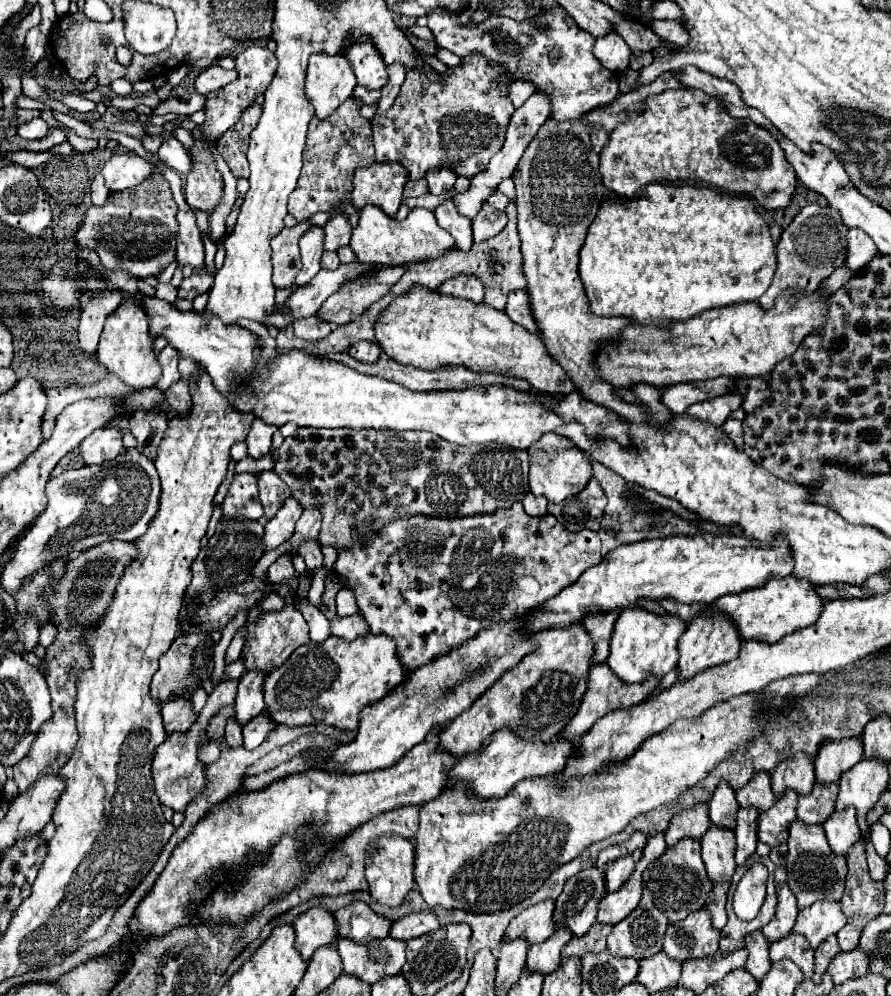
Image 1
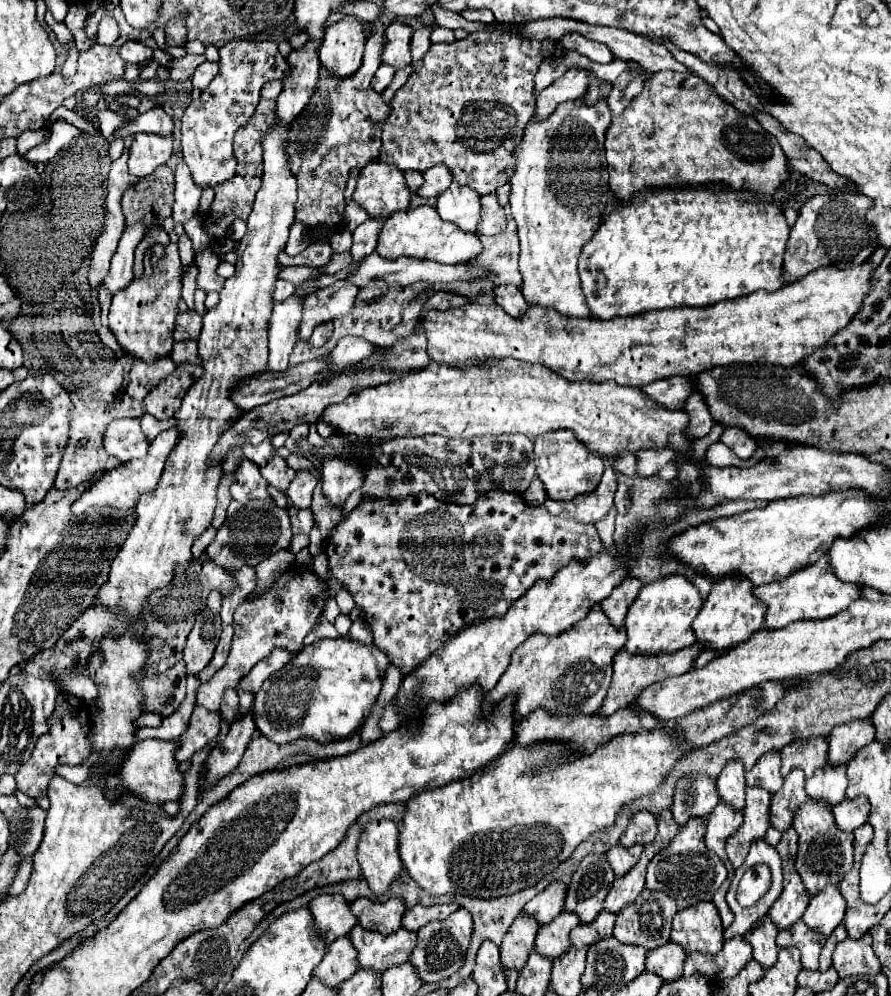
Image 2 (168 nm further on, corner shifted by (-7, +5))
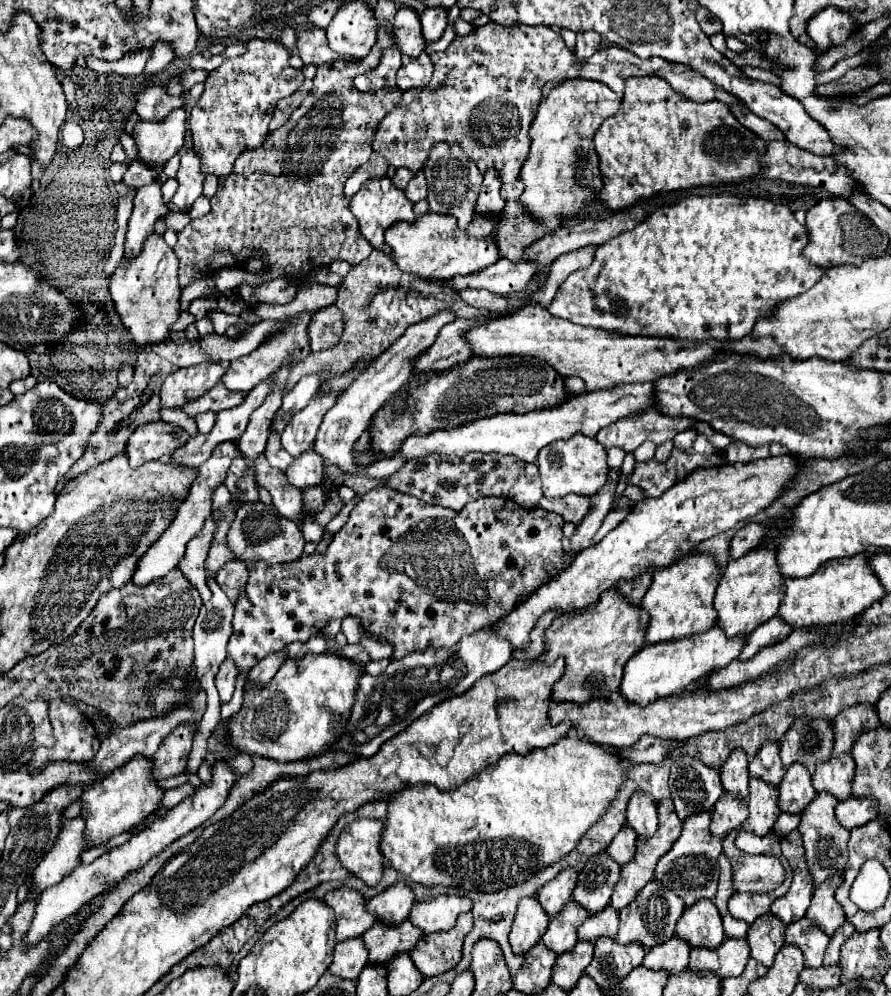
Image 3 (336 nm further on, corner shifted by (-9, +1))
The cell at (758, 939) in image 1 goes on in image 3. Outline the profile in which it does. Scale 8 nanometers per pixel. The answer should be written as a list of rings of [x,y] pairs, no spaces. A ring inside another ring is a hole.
[[[771,913],[761,915],[755,923],[749,925],[749,931],[747,931],[751,957],[769,969],[775,955],[785,945],[783,933],[785,933],[785,925],[775,915]]]

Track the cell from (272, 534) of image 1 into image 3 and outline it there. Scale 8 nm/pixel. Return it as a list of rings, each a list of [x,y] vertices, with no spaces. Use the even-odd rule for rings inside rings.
[[[313,449],[303,453],[287,469],[287,479],[299,491],[319,487],[323,481],[323,459]]]

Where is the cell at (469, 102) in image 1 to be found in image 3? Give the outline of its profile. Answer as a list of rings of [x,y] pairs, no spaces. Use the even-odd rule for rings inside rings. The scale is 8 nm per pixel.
[[[489,21],[483,27],[475,27],[467,37],[455,37],[455,41],[445,49],[445,51],[435,51],[431,53],[433,61],[433,79],[429,85],[421,89],[409,89],[403,95],[403,105],[401,109],[389,113],[377,129],[375,141],[373,141],[373,151],[381,157],[387,159],[389,165],[393,167],[407,167],[413,173],[421,171],[427,155],[437,143],[447,143],[447,145],[459,145],[463,151],[467,151],[467,157],[475,161],[479,171],[495,169],[499,171],[501,183],[513,183],[519,177],[519,169],[523,161],[527,159],[529,151],[529,125],[535,117],[535,111],[539,107],[541,99],[541,89],[547,81],[563,81],[563,79],[573,79],[573,77],[583,77],[583,79],[595,79],[605,83],[609,89],[615,93],[623,93],[623,83],[631,75],[659,75],[661,79],[667,79],[671,87],[685,97],[693,99],[703,99],[699,93],[705,95],[705,87],[709,83],[707,77],[701,77],[699,73],[691,71],[691,67],[683,67],[679,63],[671,63],[665,59],[639,59],[631,55],[631,51],[623,47],[605,47],[597,51],[591,59],[579,63],[573,55],[573,51],[567,49],[563,37],[555,33],[551,27],[527,27],[527,25],[513,25],[513,27],[503,27],[499,23]]]

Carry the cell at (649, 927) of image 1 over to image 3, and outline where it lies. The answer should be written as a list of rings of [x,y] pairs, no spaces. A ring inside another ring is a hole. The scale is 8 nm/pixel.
[[[655,879],[651,883],[647,883],[641,893],[635,897],[635,901],[631,905],[627,905],[625,909],[619,911],[619,933],[617,933],[617,941],[627,945],[627,943],[641,943],[645,949],[655,947],[659,943],[669,941],[675,935],[675,923],[681,917],[685,905],[683,901],[673,893],[667,891],[661,883],[657,883]]]

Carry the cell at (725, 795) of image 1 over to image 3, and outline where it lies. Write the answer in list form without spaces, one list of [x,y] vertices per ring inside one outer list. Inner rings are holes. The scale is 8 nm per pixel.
[[[735,749],[725,765],[721,767],[721,783],[723,789],[737,799],[747,799],[749,795],[749,773],[747,773],[747,755],[739,749]]]

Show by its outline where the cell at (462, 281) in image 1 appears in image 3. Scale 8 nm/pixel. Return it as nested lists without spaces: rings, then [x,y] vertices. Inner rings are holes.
[[[439,311],[419,323],[413,323],[411,327],[407,327],[407,331],[395,341],[395,345],[391,345],[349,389],[347,393],[343,393],[339,397],[339,401],[335,403],[335,407],[331,407],[331,411],[327,411],[327,415],[323,417],[323,423],[319,427],[317,439],[315,439],[315,453],[319,453],[323,459],[335,463],[339,469],[351,473],[353,467],[353,457],[351,457],[351,447],[357,441],[357,437],[363,433],[363,429],[369,427],[371,417],[377,413],[379,407],[383,407],[409,379],[411,365],[409,361],[415,359],[417,355],[421,355],[427,347],[431,347],[431,343],[435,341],[435,335],[439,333],[439,327],[451,323],[457,315],[453,311]]]

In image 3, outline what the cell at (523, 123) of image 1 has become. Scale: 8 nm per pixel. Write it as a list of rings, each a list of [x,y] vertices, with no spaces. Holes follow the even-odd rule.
[[[589,31],[589,33],[579,33],[579,35],[577,35],[575,57],[577,57],[579,61],[589,59],[595,51],[599,51],[599,47],[601,47],[601,37],[599,37],[597,33],[593,33],[593,31]]]

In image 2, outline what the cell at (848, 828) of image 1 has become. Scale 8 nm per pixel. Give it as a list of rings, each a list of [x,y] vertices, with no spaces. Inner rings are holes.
[[[861,795],[855,799],[843,799],[837,807],[833,807],[833,817],[839,829],[855,831],[869,817],[869,801]]]

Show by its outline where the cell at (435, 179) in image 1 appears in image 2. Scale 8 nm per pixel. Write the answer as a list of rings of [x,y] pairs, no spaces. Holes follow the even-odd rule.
[[[441,165],[429,167],[423,173],[423,177],[425,177],[423,185],[417,189],[417,195],[421,195],[421,197],[435,197],[437,191],[441,191],[441,187],[449,187],[449,179],[453,179],[451,171]]]

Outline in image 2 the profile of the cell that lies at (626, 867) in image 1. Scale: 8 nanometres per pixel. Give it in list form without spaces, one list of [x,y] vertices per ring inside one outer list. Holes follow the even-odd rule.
[[[615,845],[607,851],[607,861],[611,863],[615,875],[623,875],[625,871],[629,871],[637,863],[641,851],[643,851],[641,845],[633,845],[629,849],[623,845]]]

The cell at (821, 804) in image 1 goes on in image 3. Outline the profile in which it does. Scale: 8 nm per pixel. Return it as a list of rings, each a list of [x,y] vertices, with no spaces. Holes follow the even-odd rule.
[[[851,755],[831,757],[829,761],[823,761],[817,765],[813,773],[813,787],[817,793],[827,791],[835,795],[839,801],[849,799],[853,771],[855,771],[855,763]]]

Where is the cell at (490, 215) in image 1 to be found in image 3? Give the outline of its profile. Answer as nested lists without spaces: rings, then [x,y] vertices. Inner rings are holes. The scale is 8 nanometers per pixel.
[[[487,171],[483,179],[483,187],[479,193],[479,199],[475,203],[475,213],[483,215],[499,215],[505,207],[505,201],[501,197],[501,181],[495,171]]]

